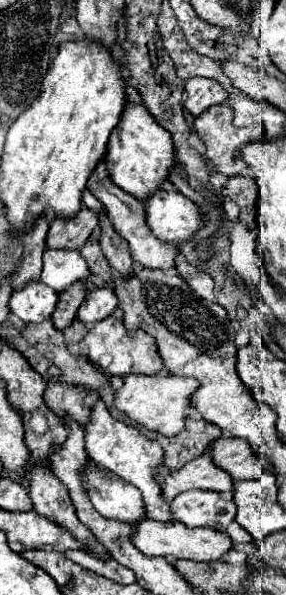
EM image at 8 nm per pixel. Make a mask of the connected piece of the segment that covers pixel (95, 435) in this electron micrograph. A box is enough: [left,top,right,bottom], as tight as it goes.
[83,398,171,520]

